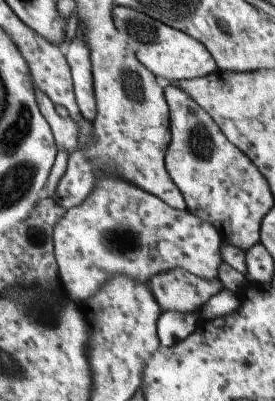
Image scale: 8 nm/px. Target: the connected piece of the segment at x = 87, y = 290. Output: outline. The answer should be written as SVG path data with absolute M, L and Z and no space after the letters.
M102 172L98 187L90 197L78 207L67 210L63 220L56 226L54 230L54 247L56 252L56 259L59 265L60 275L67 291L67 295L71 297L72 301L77 305L85 304L92 298L95 298L103 289L103 287L116 276L126 276L135 282L145 282L150 284L153 278L160 274L174 271L175 269L183 269L197 275L198 277L207 280L219 280L218 276L221 272L222 263L224 258L221 256L221 235L213 224L207 221L202 221L201 218L196 217L187 210L177 210L171 205L168 205L162 198L156 197L154 194L148 193L146 190L132 185L130 182L124 181L122 178L116 176L109 176Z

